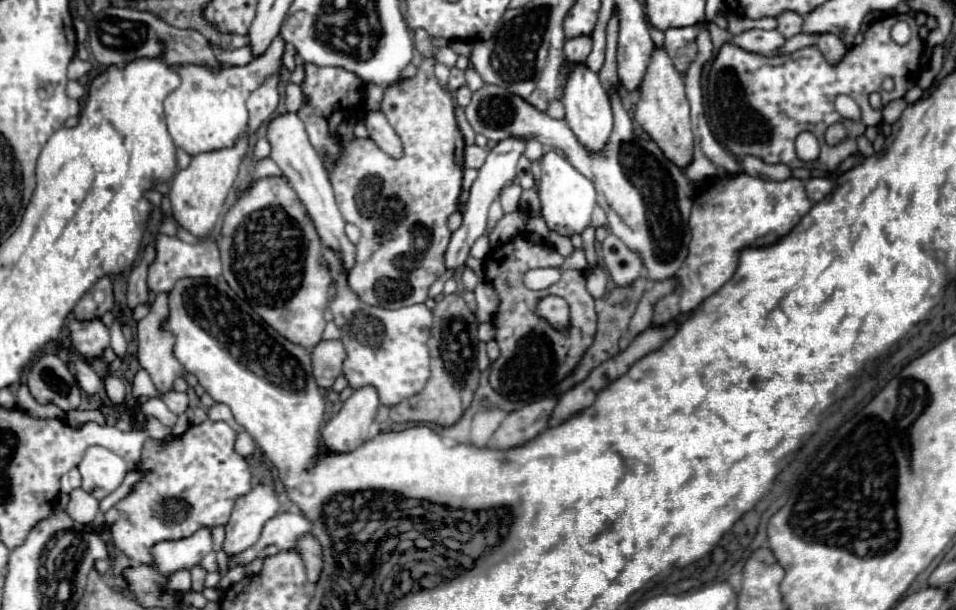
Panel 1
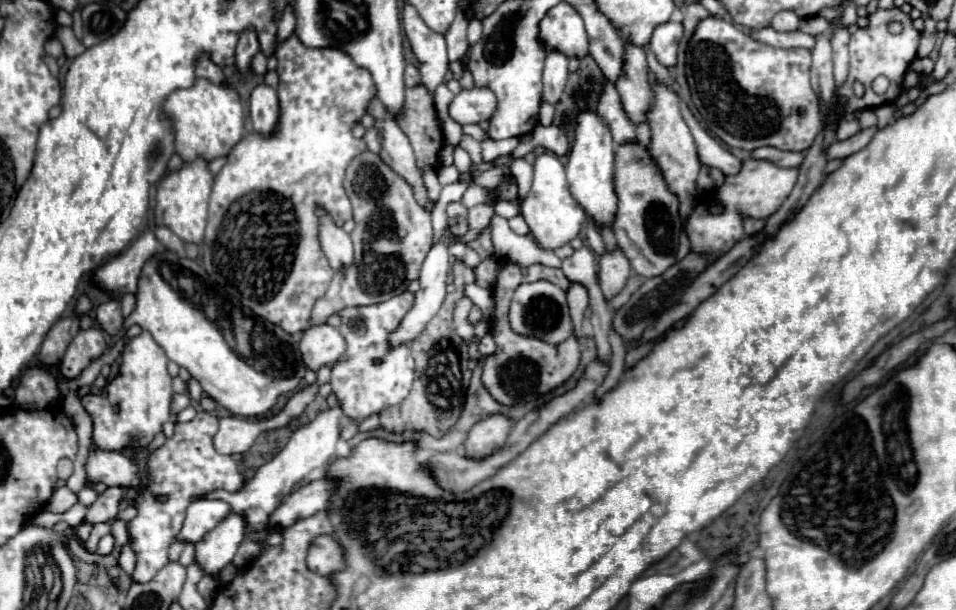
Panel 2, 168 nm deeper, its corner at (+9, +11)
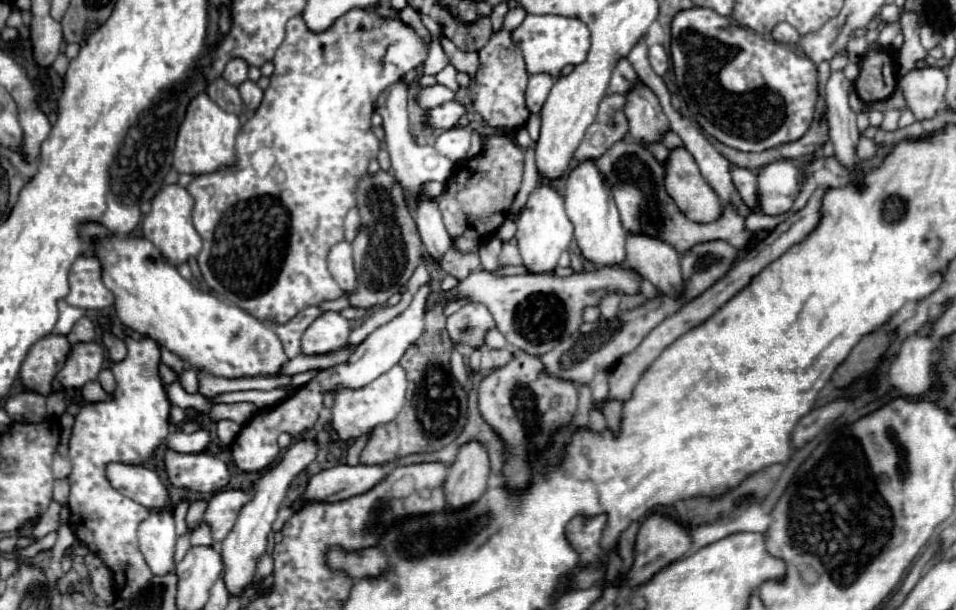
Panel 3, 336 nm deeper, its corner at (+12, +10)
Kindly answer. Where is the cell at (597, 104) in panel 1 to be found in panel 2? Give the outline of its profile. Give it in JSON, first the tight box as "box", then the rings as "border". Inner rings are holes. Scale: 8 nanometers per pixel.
{"box":[568,110,618,226],"border":[[[590,110],[578,112],[576,120],[576,138],[568,156],[568,184],[570,194],[582,206],[584,214],[592,218],[598,226],[612,226],[618,210],[618,198],[614,190],[614,150],[612,150],[612,134],[608,126]]]}

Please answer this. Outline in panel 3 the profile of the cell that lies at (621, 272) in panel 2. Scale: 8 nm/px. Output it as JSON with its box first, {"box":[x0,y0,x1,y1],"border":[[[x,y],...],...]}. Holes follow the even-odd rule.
{"box":[599,291,621,319],"border":[[[615,291],[607,293],[607,295],[601,299],[599,309],[601,309],[601,315],[603,315],[605,319],[613,319],[613,317],[617,315],[617,311],[619,311],[619,299],[621,299],[621,295],[615,293]]]}

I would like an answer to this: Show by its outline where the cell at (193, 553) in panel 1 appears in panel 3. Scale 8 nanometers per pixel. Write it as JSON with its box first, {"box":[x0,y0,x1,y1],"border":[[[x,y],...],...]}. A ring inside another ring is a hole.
{"box":[201,491,251,543],"border":[[[219,491],[209,499],[201,523],[207,523],[211,527],[211,535],[215,541],[221,543],[227,537],[239,515],[239,509],[249,499],[251,495],[247,491]]]}

